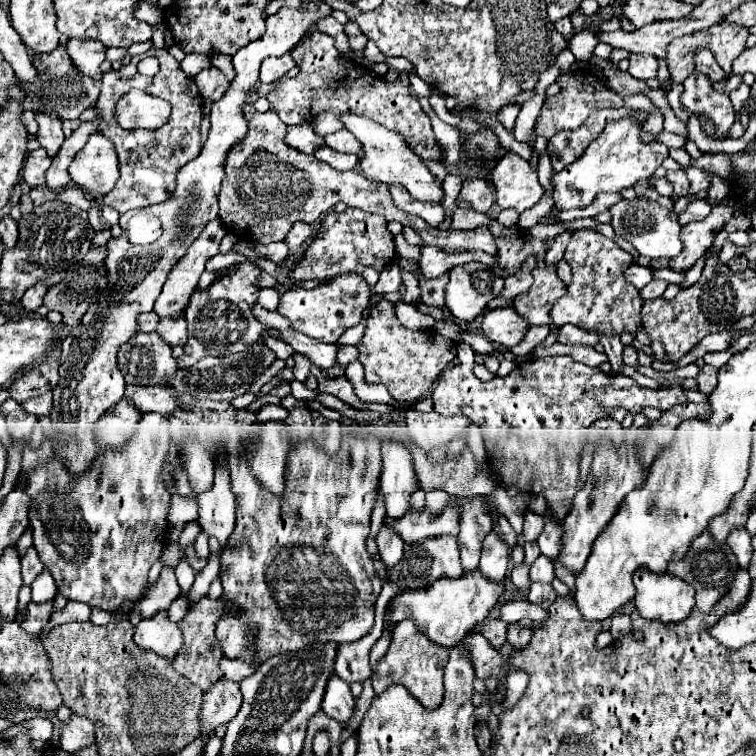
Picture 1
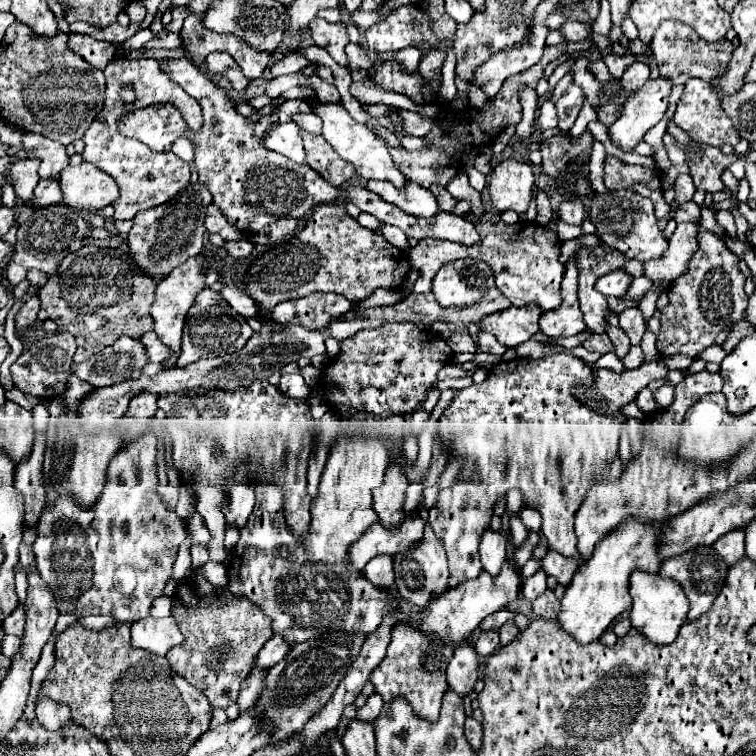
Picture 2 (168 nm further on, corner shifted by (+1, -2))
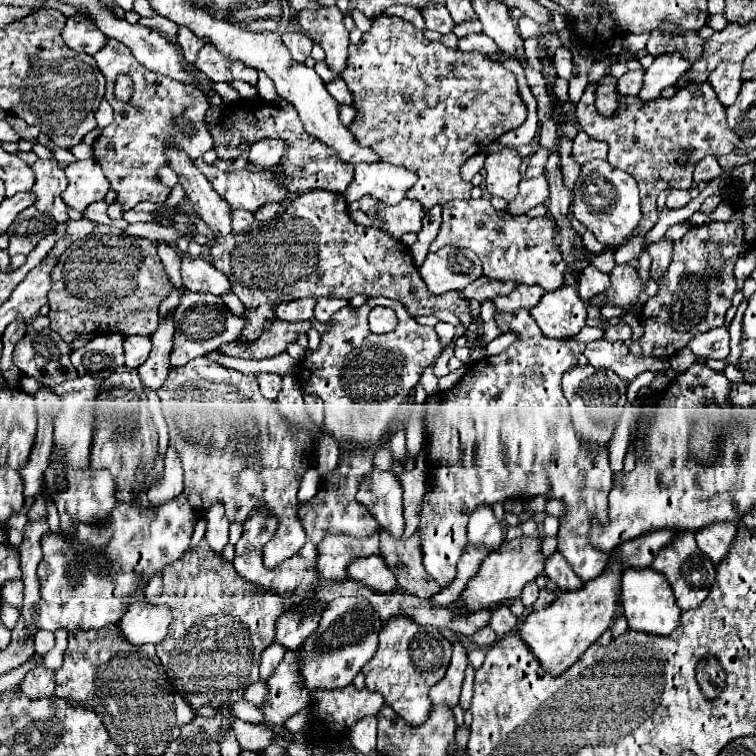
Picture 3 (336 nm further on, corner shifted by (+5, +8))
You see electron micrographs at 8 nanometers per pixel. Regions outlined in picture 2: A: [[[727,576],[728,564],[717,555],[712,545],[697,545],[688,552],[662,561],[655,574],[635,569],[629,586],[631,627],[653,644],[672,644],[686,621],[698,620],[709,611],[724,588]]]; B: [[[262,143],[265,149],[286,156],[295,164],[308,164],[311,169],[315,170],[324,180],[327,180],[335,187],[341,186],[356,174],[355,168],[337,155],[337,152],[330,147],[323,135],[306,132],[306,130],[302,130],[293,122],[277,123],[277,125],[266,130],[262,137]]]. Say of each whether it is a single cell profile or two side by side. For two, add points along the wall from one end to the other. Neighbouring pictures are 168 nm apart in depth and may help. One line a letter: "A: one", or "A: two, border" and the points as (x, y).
A: two, border (658, 572), (660, 575), (674, 579), (682, 588), (688, 600), (688, 620)
B: two, border (301, 129), (299, 134), (305, 153), (304, 162)

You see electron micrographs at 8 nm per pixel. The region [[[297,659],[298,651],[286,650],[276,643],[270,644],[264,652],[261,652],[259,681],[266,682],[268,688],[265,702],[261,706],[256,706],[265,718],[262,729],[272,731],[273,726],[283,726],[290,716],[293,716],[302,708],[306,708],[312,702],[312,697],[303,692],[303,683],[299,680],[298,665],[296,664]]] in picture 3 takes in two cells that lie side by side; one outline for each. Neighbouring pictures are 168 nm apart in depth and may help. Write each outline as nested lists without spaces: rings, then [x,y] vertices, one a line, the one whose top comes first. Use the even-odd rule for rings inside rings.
[[[270,644],[264,652],[260,654],[260,665],[259,665],[259,681],[266,682],[270,675],[274,673],[279,666],[281,659],[284,657],[286,649],[280,647],[280,645]]]
[[[286,650],[279,666],[266,680],[267,698],[261,706],[256,706],[265,718],[262,729],[272,731],[273,726],[283,726],[290,716],[312,702],[312,697],[303,692],[297,659],[298,651]]]

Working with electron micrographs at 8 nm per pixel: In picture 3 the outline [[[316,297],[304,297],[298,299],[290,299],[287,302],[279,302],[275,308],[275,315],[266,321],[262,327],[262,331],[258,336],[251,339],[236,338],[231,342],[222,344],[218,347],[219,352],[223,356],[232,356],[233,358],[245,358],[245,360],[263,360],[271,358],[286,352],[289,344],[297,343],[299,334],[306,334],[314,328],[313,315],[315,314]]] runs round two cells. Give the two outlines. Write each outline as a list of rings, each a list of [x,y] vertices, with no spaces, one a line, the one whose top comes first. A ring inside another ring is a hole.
[[[304,297],[279,302],[275,308],[275,315],[287,321],[313,319],[315,304],[317,304],[316,297]]]
[[[273,315],[266,321],[258,336],[251,339],[236,338],[218,347],[223,356],[263,360],[286,352],[289,344],[297,343],[299,334],[306,334],[314,328],[313,319],[287,321]]]

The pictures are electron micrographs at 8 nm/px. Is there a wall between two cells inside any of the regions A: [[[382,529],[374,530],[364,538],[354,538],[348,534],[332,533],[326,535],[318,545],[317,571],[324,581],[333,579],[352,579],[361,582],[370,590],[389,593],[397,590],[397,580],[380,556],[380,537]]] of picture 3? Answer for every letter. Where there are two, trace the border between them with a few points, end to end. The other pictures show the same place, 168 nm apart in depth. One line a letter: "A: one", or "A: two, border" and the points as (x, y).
A: two, border (379, 555), (373, 554), (357, 557), (348, 566), (347, 578)

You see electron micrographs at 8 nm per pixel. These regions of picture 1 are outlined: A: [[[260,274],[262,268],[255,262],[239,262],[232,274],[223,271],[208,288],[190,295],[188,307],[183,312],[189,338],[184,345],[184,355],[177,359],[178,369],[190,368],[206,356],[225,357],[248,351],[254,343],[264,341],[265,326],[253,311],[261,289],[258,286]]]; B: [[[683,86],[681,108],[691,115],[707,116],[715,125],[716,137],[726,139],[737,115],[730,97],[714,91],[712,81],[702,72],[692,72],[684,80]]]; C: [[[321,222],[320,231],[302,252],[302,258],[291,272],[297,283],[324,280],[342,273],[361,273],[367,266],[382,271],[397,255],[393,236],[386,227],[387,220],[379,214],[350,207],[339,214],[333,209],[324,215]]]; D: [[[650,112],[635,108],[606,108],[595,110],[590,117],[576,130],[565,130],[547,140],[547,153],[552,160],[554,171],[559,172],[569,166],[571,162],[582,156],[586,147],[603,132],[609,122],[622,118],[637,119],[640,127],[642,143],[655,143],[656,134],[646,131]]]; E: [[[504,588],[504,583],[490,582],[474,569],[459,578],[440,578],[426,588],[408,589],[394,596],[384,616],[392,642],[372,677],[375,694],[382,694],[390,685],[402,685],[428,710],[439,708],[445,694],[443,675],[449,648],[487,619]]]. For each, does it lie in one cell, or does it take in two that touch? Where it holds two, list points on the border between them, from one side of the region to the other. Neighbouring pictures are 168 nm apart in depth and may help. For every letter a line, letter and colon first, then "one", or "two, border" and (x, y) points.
A: one
B: one
C: one
D: one
E: two, border (390, 632), (401, 619), (409, 618), (431, 640), (444, 645), (448, 649)

